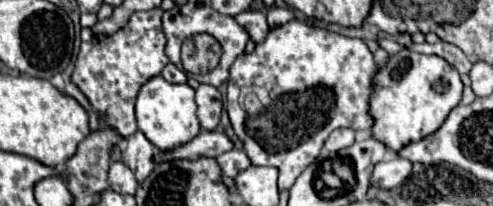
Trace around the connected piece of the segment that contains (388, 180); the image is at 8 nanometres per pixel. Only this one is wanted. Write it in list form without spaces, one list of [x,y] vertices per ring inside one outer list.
[[[393,156],[375,166],[371,186],[379,188],[379,190],[391,190],[391,188],[399,186],[409,176],[409,172],[411,172],[411,162],[401,156]]]

